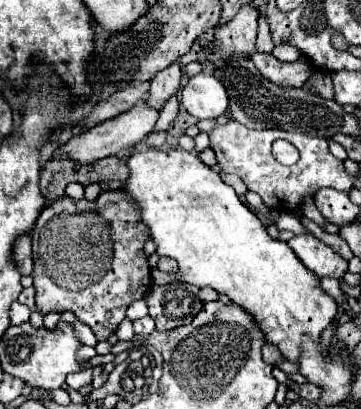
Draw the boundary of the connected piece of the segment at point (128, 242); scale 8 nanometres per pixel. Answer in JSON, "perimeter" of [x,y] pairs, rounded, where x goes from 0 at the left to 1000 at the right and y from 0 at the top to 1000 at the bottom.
{"perimeter":[[[283,467],[266,491],[199,487],[188,477],[161,482],[133,496],[111,521],[89,570],[89,619],[94,619],[94,707],[100,707],[100,756],[111,765],[172,765],[199,760],[216,785],[238,790],[271,834],[294,834],[316,814],[332,785],[349,775],[349,751],[393,731],[416,707],[416,653],[399,623],[399,594],[416,579],[410,555],[388,535],[382,501],[343,467]]]}

